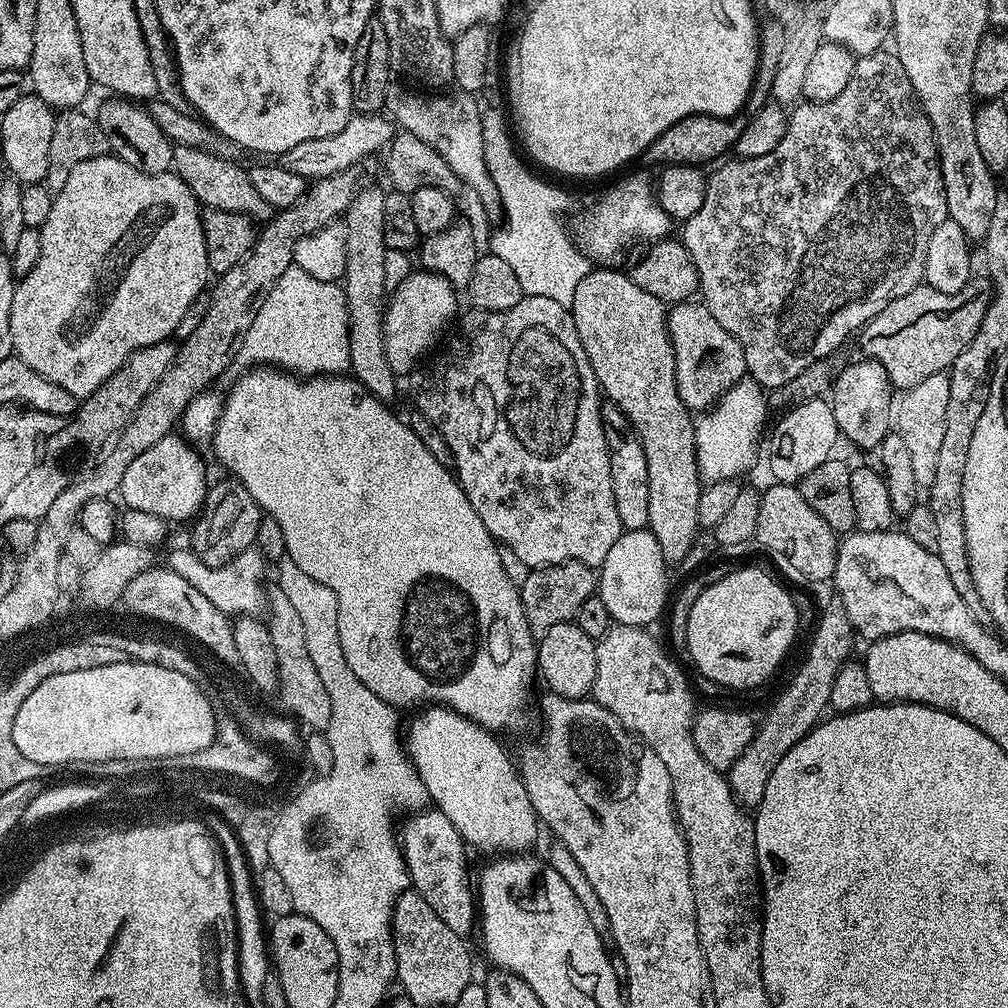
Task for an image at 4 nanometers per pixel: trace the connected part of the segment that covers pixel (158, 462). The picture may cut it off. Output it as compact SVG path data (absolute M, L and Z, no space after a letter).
M170 434L162 438L162 442L154 442L150 450L138 454L126 469L126 478L122 478L118 496L124 499L123 507L158 514L158 518L169 522L191 521L204 507L204 497L210 487L210 480L204 477L204 466L192 453L192 448L183 435Z

